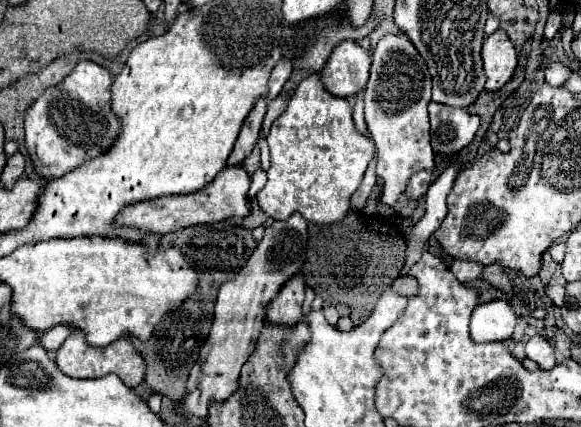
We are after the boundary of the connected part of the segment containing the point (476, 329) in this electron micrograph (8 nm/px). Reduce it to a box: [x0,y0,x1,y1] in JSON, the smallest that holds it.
[470,300,518,344]

